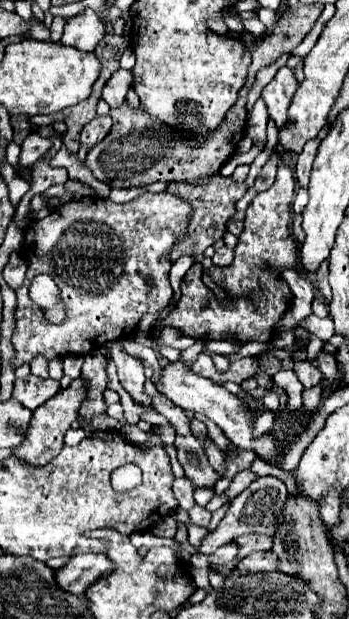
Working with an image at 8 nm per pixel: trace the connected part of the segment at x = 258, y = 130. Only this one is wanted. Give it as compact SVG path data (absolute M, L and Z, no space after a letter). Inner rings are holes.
M259 98L247 118L247 136L253 138L253 142L265 142L265 132L267 132L267 106Z

